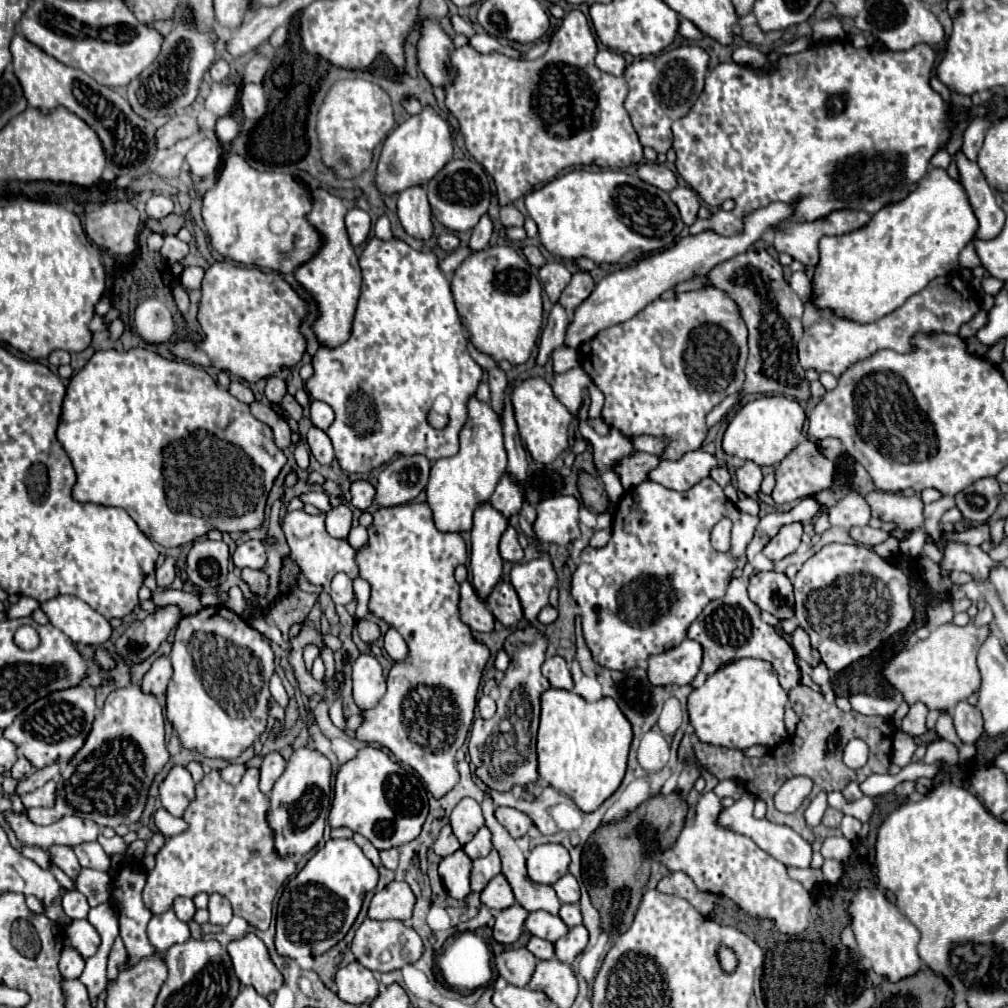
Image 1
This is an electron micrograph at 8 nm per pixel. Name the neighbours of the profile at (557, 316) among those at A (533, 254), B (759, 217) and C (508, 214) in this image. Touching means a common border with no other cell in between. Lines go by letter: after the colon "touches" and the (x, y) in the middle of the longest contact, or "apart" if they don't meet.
A: apart
B: touches (565, 331)
C: apart

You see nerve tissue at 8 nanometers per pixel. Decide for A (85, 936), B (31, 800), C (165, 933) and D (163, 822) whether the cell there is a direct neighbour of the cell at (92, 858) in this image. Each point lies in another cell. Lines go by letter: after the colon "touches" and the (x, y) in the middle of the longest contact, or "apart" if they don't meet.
A: apart
B: apart
C: apart
D: apart

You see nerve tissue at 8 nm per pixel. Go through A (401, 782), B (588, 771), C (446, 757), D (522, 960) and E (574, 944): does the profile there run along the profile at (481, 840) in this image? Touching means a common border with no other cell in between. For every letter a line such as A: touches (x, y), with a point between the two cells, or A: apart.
A: apart
B: apart
C: apart
D: apart
E: apart

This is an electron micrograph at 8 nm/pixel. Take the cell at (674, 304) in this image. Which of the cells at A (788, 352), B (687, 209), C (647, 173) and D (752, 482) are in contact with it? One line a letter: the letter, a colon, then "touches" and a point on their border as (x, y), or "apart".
A: touches (747, 354)
B: apart
C: apart
D: apart

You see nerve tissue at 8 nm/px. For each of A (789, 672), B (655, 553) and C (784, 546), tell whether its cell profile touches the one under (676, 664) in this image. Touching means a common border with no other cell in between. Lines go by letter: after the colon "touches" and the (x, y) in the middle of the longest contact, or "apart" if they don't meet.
A: touches (701, 647)
B: touches (665, 651)
C: apart

